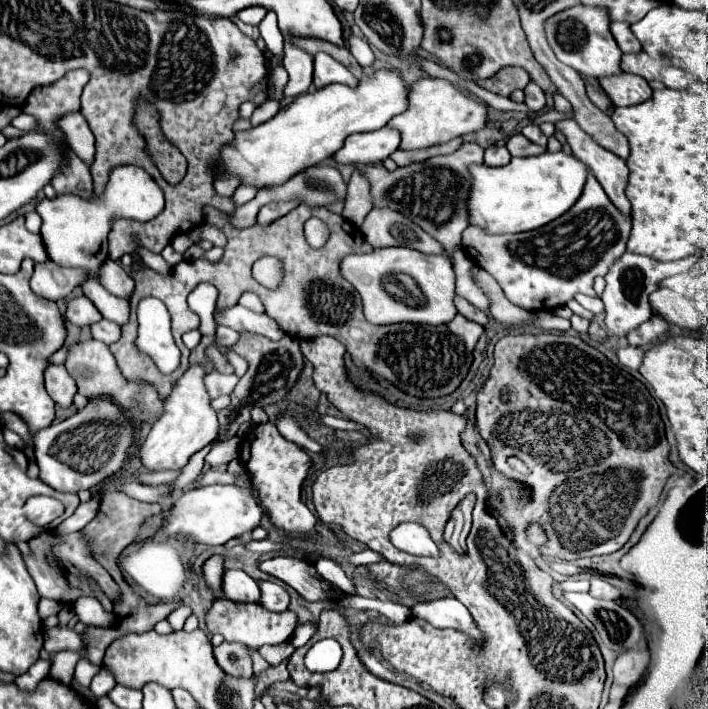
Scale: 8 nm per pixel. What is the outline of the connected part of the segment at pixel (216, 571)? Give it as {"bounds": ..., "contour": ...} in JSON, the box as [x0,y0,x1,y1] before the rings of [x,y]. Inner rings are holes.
{"bounds":[203,555,223,599],"contour":[[[213,555],[213,557],[205,563],[203,573],[205,573],[205,583],[213,589],[215,597],[217,597],[217,599],[223,599],[223,591],[221,591],[221,579],[223,579],[223,557],[221,557],[221,555]]]}

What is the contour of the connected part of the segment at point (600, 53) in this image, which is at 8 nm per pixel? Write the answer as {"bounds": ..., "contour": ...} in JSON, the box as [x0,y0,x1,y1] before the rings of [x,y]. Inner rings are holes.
{"bounds":[545,5,623,79],"contour":[[[585,5],[565,9],[547,19],[545,31],[547,31],[547,41],[553,49],[553,53],[557,55],[557,59],[561,63],[573,67],[581,75],[601,79],[601,77],[621,73],[623,51],[619,49],[617,41],[613,39],[611,31],[609,31],[609,15],[605,9],[585,7]]]}

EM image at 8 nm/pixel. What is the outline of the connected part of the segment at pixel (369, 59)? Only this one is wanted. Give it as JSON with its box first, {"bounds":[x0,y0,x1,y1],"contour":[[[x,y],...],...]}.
{"bounds":[347,35,375,67],"contour":[[[349,35],[347,37],[347,43],[349,43],[349,51],[359,61],[361,67],[369,67],[375,61],[375,55],[373,55],[373,51],[371,51],[371,47],[369,47],[369,43],[365,39],[355,37],[355,35]]]}

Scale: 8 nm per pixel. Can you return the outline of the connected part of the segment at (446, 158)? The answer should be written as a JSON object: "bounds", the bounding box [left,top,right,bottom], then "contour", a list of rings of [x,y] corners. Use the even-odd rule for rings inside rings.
{"bounds":[363,143,483,249],"contour":[[[465,143],[455,153],[427,159],[427,163],[411,163],[409,167],[399,167],[395,171],[387,171],[385,167],[363,167],[363,171],[369,177],[373,203],[377,207],[389,207],[403,213],[429,235],[439,239],[447,249],[453,249],[459,247],[457,233],[469,225],[467,201],[473,185],[469,165],[481,163],[483,149],[475,143]],[[441,231],[445,231],[445,235],[441,235]]]}

